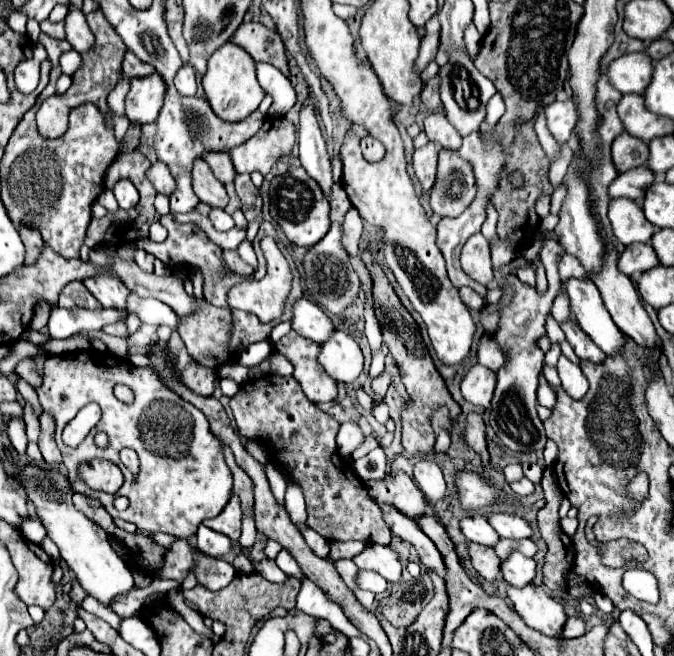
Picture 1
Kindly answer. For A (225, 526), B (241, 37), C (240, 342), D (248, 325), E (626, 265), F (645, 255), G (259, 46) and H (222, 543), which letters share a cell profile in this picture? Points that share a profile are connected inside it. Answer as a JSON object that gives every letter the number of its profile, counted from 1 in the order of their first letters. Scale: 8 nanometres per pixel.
{"A":1,"B":2,"C":3,"D":3,"E":4,"F":4,"G":2,"H":5}

